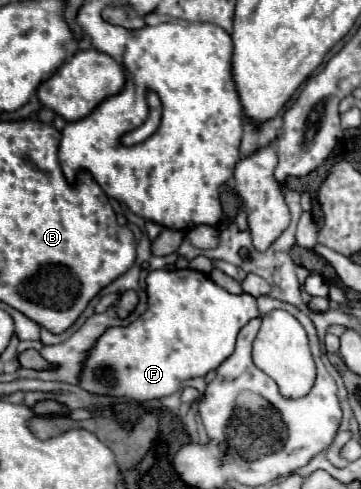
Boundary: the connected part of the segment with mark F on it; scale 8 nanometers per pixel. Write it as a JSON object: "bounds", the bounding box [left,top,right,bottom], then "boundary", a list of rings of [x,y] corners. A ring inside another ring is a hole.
{"bounds":[81,270,259,402],"boundary":[[[153,270],[147,276],[147,296],[149,308],[141,314],[139,320],[127,328],[109,328],[95,348],[89,352],[89,358],[81,372],[81,386],[95,394],[119,396],[135,402],[165,398],[177,392],[183,380],[205,376],[209,370],[215,370],[225,358],[231,356],[237,332],[251,318],[259,316],[255,298],[249,294],[233,296],[221,286],[217,286],[207,274],[197,270]]]}

